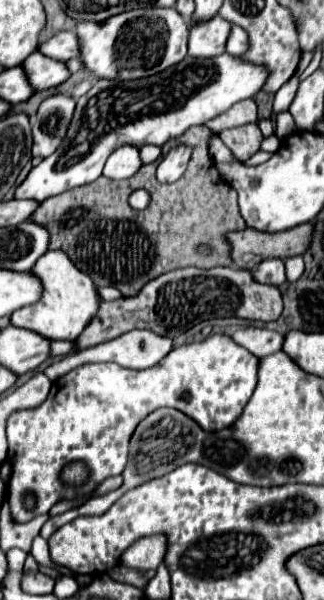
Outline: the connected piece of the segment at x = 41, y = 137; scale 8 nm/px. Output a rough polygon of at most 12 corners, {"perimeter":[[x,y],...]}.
{"perimeter":[[52,95],[32,117],[32,155],[62,141],[74,99]]}

